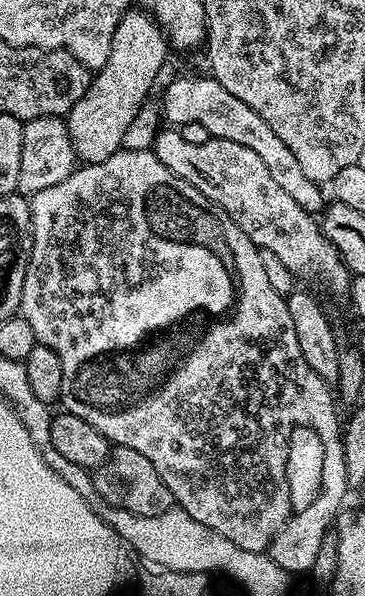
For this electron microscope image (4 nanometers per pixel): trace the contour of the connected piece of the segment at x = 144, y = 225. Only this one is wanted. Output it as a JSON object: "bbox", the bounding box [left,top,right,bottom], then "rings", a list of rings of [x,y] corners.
{"bbox":[18,150,349,573],"rings":[[[120,150],[105,158],[105,162],[76,167],[65,182],[34,193],[29,203],[31,253],[25,270],[25,286],[21,286],[18,315],[29,322],[36,341],[49,346],[49,350],[61,358],[59,400],[62,407],[77,414],[77,418],[85,418],[85,422],[112,445],[145,454],[145,458],[153,462],[157,474],[161,474],[161,482],[169,486],[172,501],[183,508],[193,522],[217,530],[221,538],[229,538],[229,542],[241,546],[241,550],[264,552],[289,573],[310,573],[321,542],[344,507],[343,499],[349,495],[341,420],[335,417],[337,400],[332,389],[309,370],[309,362],[305,362],[301,354],[286,299],[273,290],[255,243],[225,210],[205,198],[205,194],[185,182],[185,178],[177,178],[151,150]]]}

